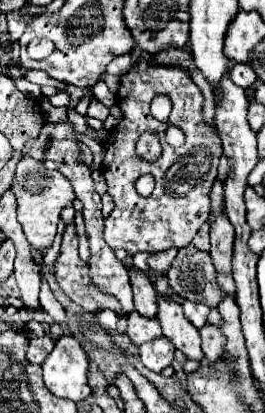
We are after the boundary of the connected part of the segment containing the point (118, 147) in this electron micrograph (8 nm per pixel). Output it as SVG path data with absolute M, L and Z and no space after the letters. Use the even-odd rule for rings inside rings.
M141 60L121 76L117 104L123 110L123 118L119 126L109 132L101 164L101 174L105 176L105 182L109 178L109 194L115 200L115 208L105 220L105 242L113 250L121 248L131 256L137 252L153 254L169 248L179 250L185 248L185 244L191 244L197 230L207 222L211 210L209 192L217 178L217 164L223 150L215 130L201 120L201 102L201 90L193 84L189 72L179 66L155 66ZM159 94L171 98L173 108L167 122L155 120L149 112L151 100ZM169 126L177 126L185 132L185 144L181 148L167 144L165 130ZM147 130L157 132L163 144L163 156L153 164L139 160L135 152L135 142ZM143 174L155 178L155 190L149 198L139 196L135 190L135 182Z

